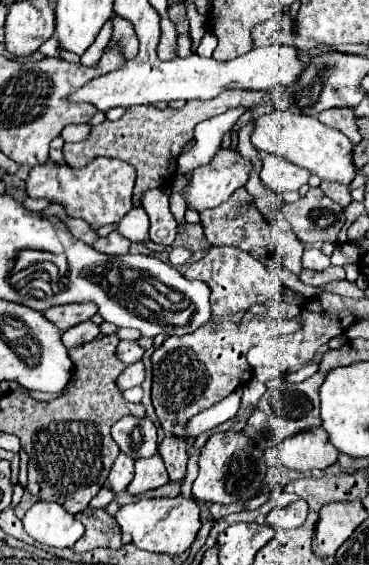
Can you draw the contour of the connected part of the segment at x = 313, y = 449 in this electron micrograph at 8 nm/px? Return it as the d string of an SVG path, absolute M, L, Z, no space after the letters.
M319 426L285 438L279 444L279 460L283 466L305 472L323 470L337 462L339 450L329 442L327 432Z

